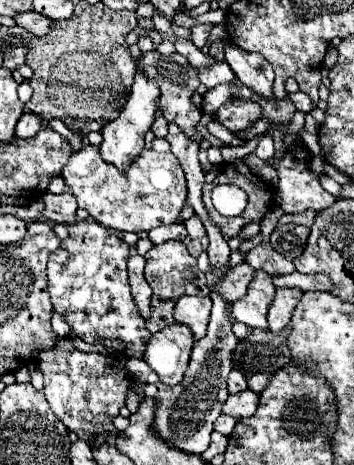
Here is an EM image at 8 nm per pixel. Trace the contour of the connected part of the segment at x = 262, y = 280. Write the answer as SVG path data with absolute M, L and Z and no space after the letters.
M255 272L253 282L247 288L247 294L233 302L231 314L235 320L245 322L249 328L269 330L267 310L275 298L275 286L267 272Z

